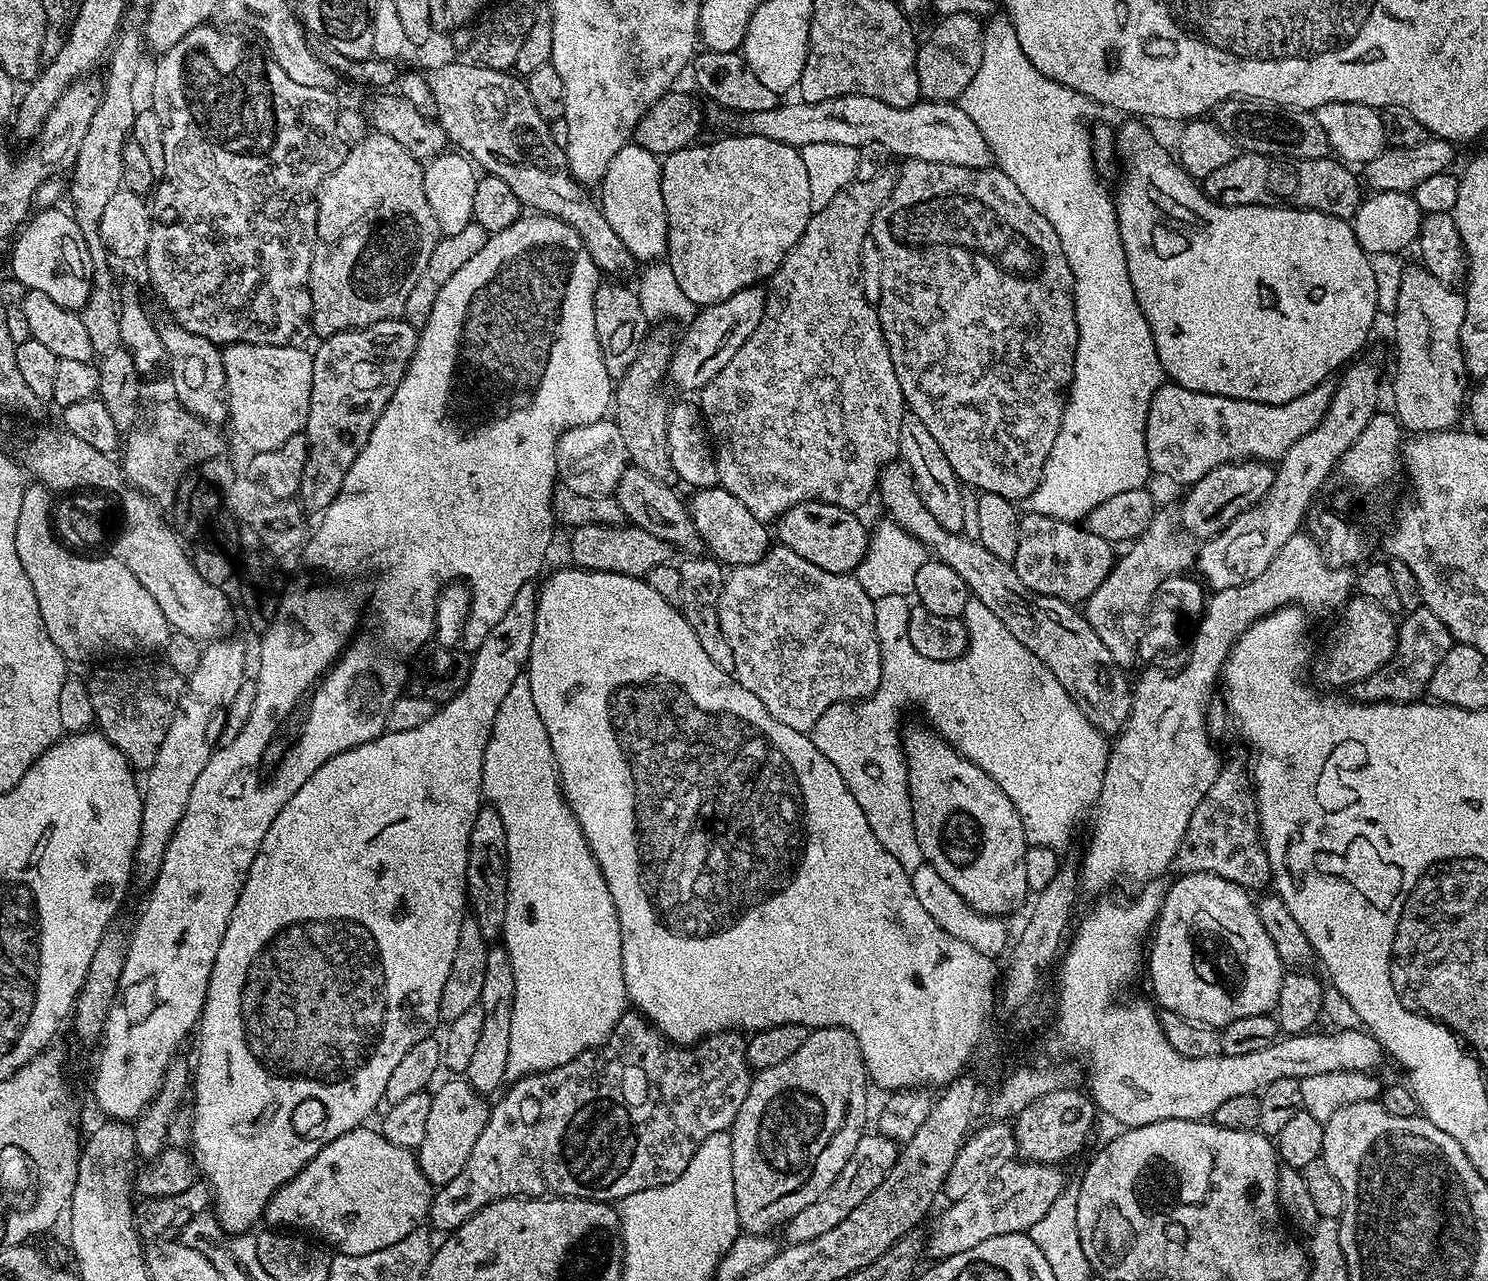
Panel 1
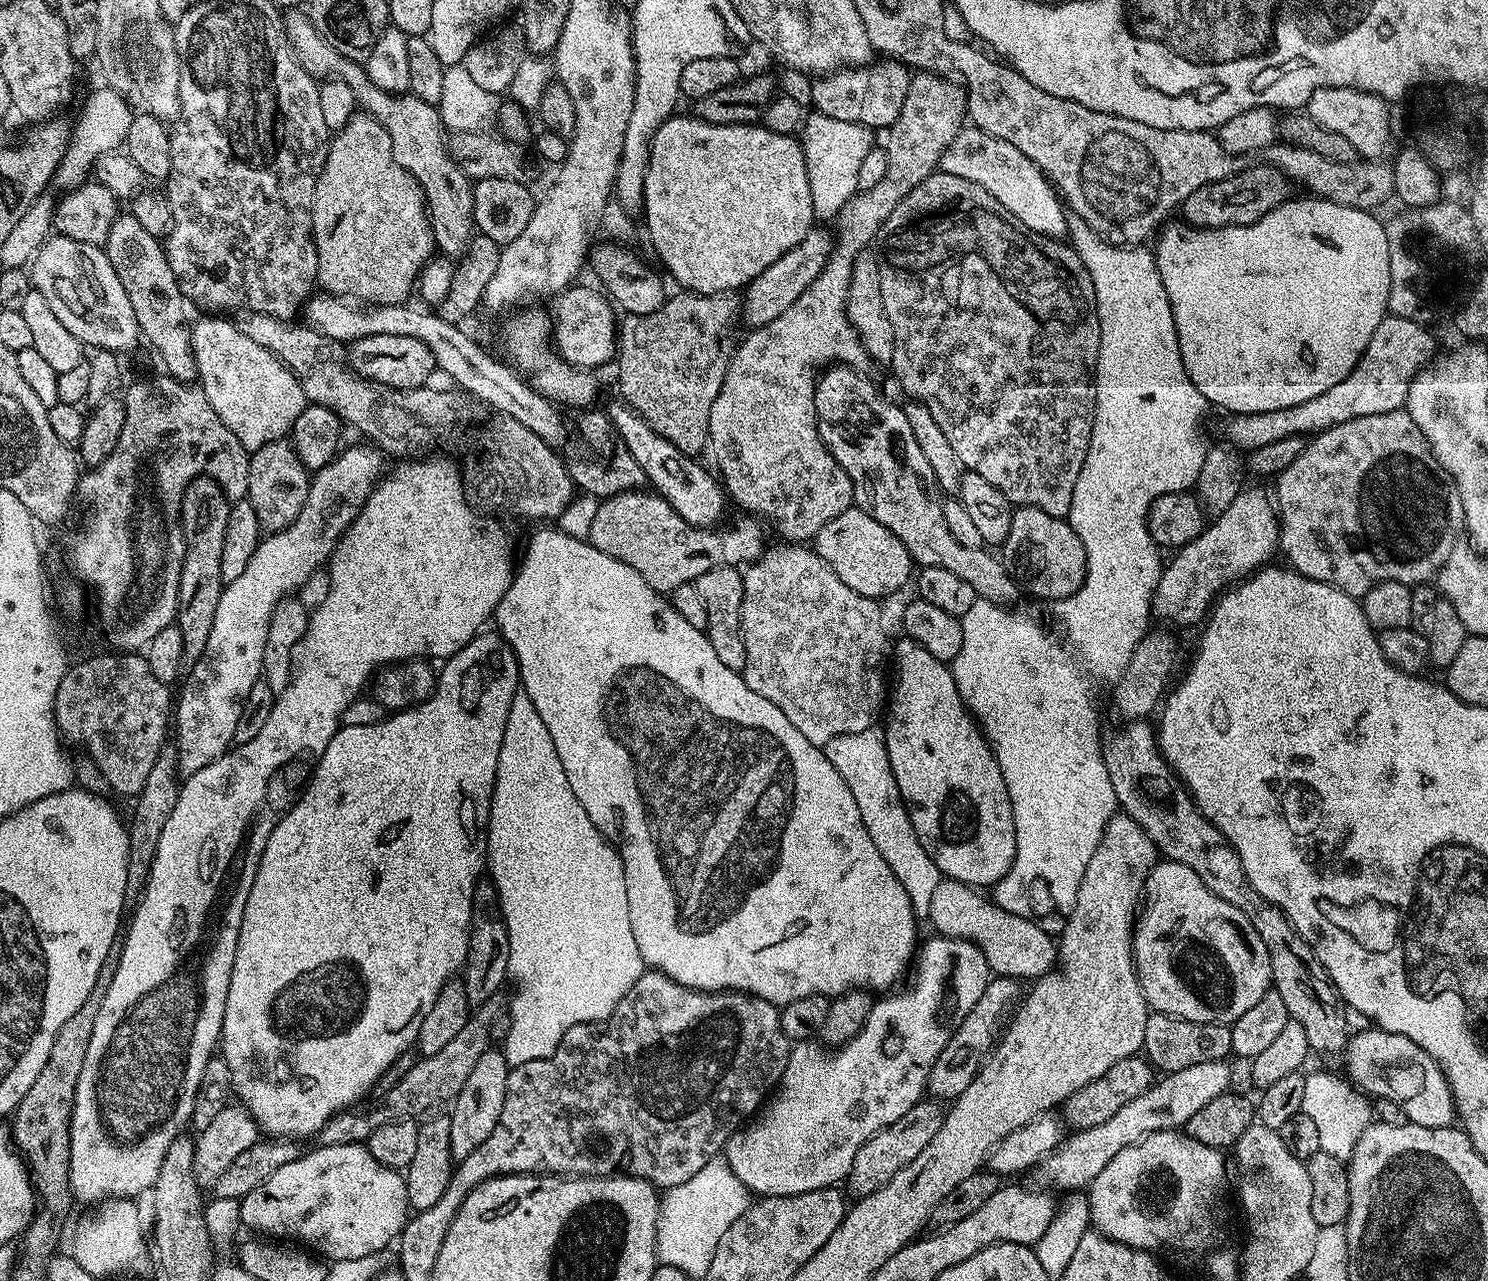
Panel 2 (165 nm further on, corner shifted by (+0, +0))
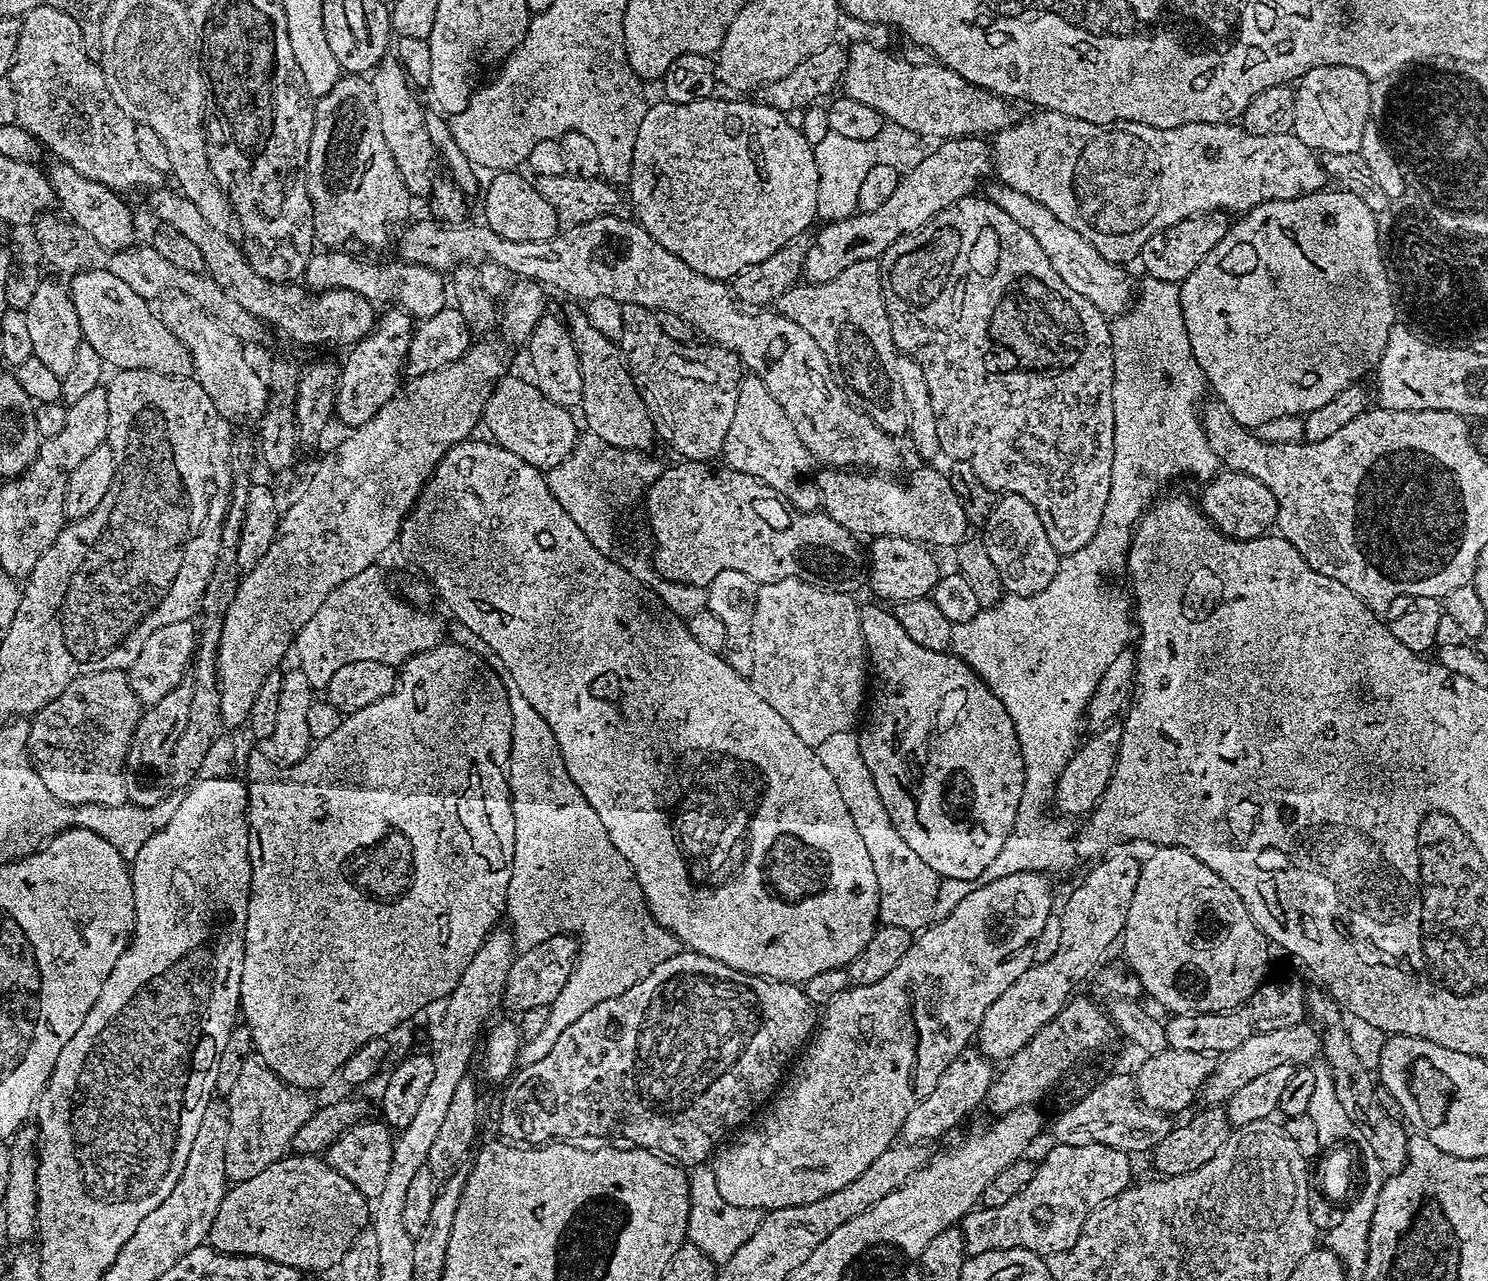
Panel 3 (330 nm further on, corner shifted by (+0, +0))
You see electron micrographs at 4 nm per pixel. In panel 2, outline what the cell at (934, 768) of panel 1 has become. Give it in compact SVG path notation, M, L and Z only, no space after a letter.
M901 638L896 644L896 681L893 684L891 681L890 684L890 703L887 705L886 712L887 716L889 712L888 724L883 725L883 730L886 750L890 758L890 770L894 770L898 790L908 808L908 817L922 842L922 846L926 846L926 854L930 854L930 858L934 858L938 870L947 879L975 886L980 890L996 885L1010 871L1012 864L1016 861L1016 827L1014 826L1012 803L1010 802L1010 794L1006 790L1006 782L1002 778L1000 764L996 760L996 753L993 752L991 744L981 732L980 726L976 723L972 713L968 711L964 699L958 694L958 686L952 677L951 667L945 661L934 658L934 654L922 650L922 646L918 646L918 642Z

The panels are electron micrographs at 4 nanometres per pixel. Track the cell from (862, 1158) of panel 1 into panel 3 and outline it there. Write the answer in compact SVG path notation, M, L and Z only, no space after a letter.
M969 1046L964 1051L959 1052L946 1066L942 1078L938 1078L938 1086L910 1114L906 1114L906 1122L902 1122L899 1139L908 1146L924 1146L927 1140L936 1140L939 1136L947 1134L951 1128L956 1128L964 1119L968 1112L972 1112L980 1103L985 1103L991 1086L994 1082L994 1068L987 1057L984 1057L975 1047Z

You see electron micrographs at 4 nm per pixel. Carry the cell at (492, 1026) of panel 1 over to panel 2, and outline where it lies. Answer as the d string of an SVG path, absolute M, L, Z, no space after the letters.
M489 1050L484 1052L470 1070L470 1078L466 1078L462 1090L451 1101L452 1116L447 1117L448 1129L450 1130L450 1154L453 1161L459 1162L470 1158L490 1133L494 1126L498 1126L498 1118L502 1118L502 1102L506 1102L506 1082L510 1066L506 1062L503 1051Z

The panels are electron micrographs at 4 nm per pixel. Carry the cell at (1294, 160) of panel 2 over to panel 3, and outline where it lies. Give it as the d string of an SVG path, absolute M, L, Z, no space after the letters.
M1036 110L1033 113L1032 120L1018 121L1019 119L1017 119L1011 126L1001 129L1000 132L991 137L992 163L995 175L1000 175L997 176L999 183L1006 184L1014 190L1034 198L1042 206L1046 206L1046 210L1053 212L1059 220L1066 222L1074 230L1078 230L1078 234L1082 234L1082 238L1086 238L1086 242L1090 242L1090 246L1094 246L1094 250L1098 250L1098 254L1112 264L1124 266L1127 265L1127 260L1135 261L1139 257L1142 246L1151 236L1174 226L1174 222L1196 216L1199 212L1233 210L1232 208L1247 210L1255 208L1256 205L1264 203L1265 200L1293 200L1298 196L1308 196L1312 192L1325 191L1327 184L1324 183L1329 183L1330 180L1321 157L1313 148L1306 146L1306 142L1302 142L1302 138L1298 138L1293 131L1259 136L1248 133L1243 126L1236 122L1222 124L1194 122L1193 124L1183 124L1177 128L1155 128L1154 126L1146 126L1142 122L1130 122L1129 120L1114 120L1111 124L1099 124L1082 118L1074 118L1070 114L1062 114L1061 112Z

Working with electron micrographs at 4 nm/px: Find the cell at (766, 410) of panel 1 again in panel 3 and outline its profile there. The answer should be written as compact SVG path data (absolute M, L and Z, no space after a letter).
M748 374L740 381L738 406L734 406L734 422L730 422L730 430L726 433L722 460L729 468L759 478L799 512L815 512L821 507L820 487L815 479L808 480L807 476L812 464L814 465L814 458L808 453L806 446L802 446L802 438L798 438L798 430L794 430L794 422L790 422L790 418L784 416L782 406L778 406L774 394L766 390L760 376Z

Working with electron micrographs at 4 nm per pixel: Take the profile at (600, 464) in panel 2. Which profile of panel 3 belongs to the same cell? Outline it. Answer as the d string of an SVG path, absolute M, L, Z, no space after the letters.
M508 374L495 385L486 402L482 424L488 427L487 435L500 447L510 450L510 454L518 454L530 466L547 470L562 463L576 448L578 431L572 415L569 409L543 396L535 383L527 384Z

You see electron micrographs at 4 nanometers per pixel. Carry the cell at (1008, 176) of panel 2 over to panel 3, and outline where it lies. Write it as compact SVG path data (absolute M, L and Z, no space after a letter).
M993 182L989 186L986 196L1002 210L1006 210L1006 214L1010 214L1010 218L1014 218L1014 222L1018 222L1022 230L1026 230L1035 238L1038 246L1042 246L1042 254L1050 258L1050 266L1058 270L1058 278L1062 278L1062 282L1066 282L1070 290L1094 302L1096 309L1109 317L1115 318L1125 311L1126 301L1129 299L1128 276L1121 265L1112 264L1106 258L1102 258L1098 250L1094 250L1094 246L1090 246L1090 242L1086 242L1086 238L1078 234L1078 230L1059 220L1053 212L1046 210L1046 206L1042 206L1034 198L999 182Z

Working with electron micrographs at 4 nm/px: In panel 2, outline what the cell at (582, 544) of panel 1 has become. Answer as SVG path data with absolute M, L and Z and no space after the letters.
M637 490L609 496L597 503L587 541L602 550L602 554L626 562L630 570L638 570L658 594L671 594L678 586L696 581L706 570L747 566L764 555L765 525L759 519L740 514L733 524L727 524L721 528L690 526L690 522L659 494Z

